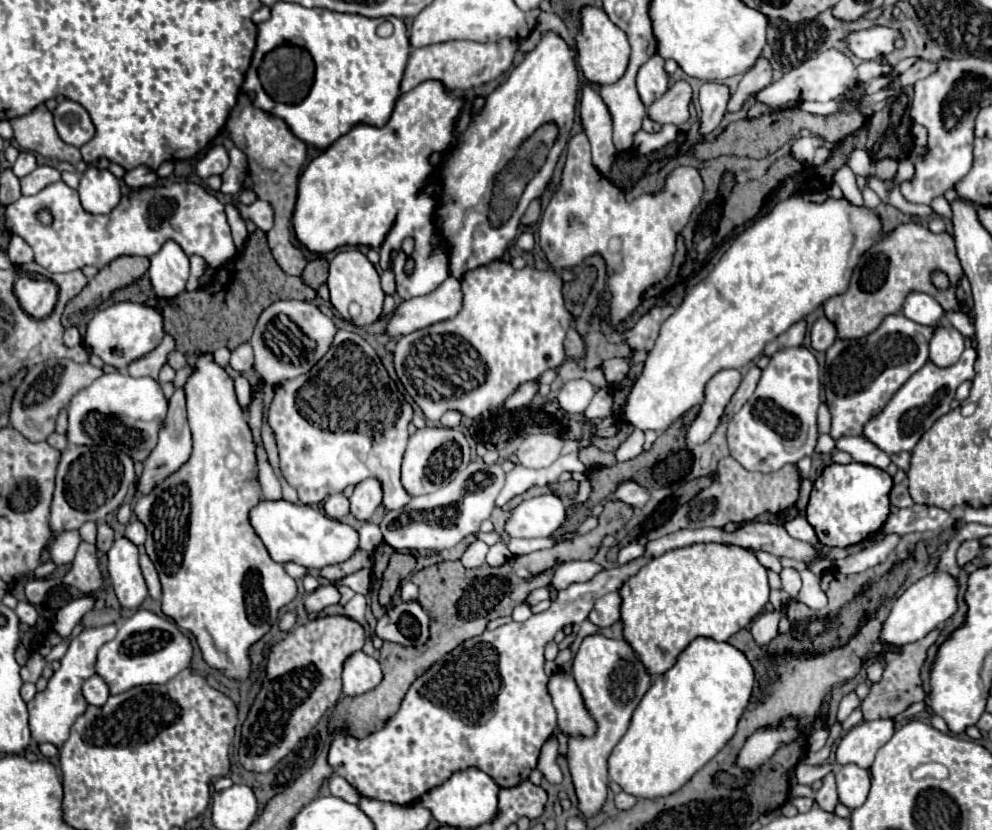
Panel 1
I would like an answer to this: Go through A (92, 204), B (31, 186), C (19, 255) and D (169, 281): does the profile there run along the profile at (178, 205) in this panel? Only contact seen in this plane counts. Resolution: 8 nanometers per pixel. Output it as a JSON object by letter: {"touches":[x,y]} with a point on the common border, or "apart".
{"A":{"touches":[95,213]},"B":{"touches":[41,189]},"C":{"touches":[27,244]},"D":{"touches":[175,242]}}

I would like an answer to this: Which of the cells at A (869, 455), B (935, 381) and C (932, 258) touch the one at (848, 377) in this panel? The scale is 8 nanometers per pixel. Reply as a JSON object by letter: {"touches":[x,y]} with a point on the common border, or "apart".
{"A":{"touches":[848,435]},"B":{"touches":[892,396]},"C":{"touches":[871,331]}}

